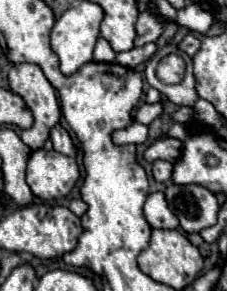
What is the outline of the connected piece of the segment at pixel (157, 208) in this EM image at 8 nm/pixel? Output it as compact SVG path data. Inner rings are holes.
M162 191L150 193L144 203L144 219L150 223L152 229L176 229L178 219L168 209L166 197Z

